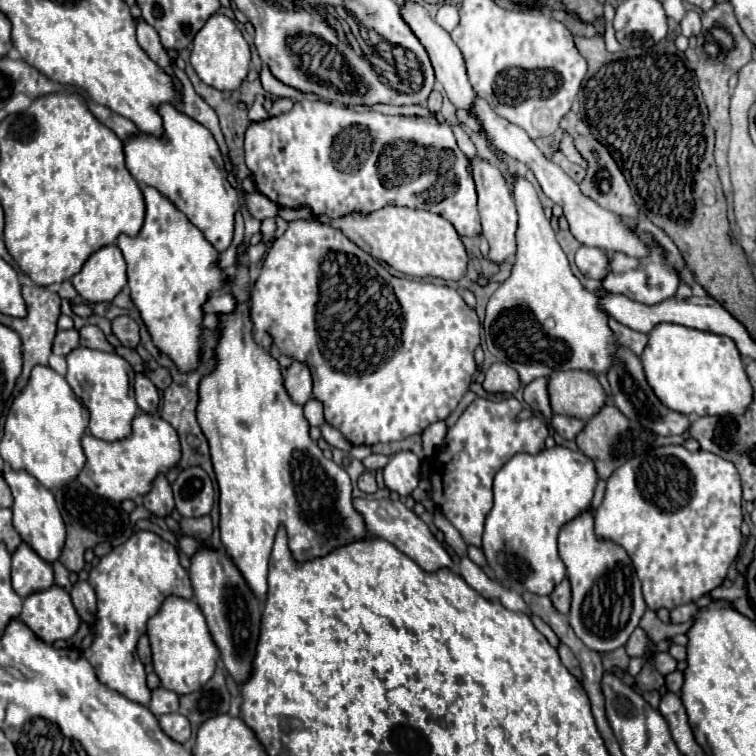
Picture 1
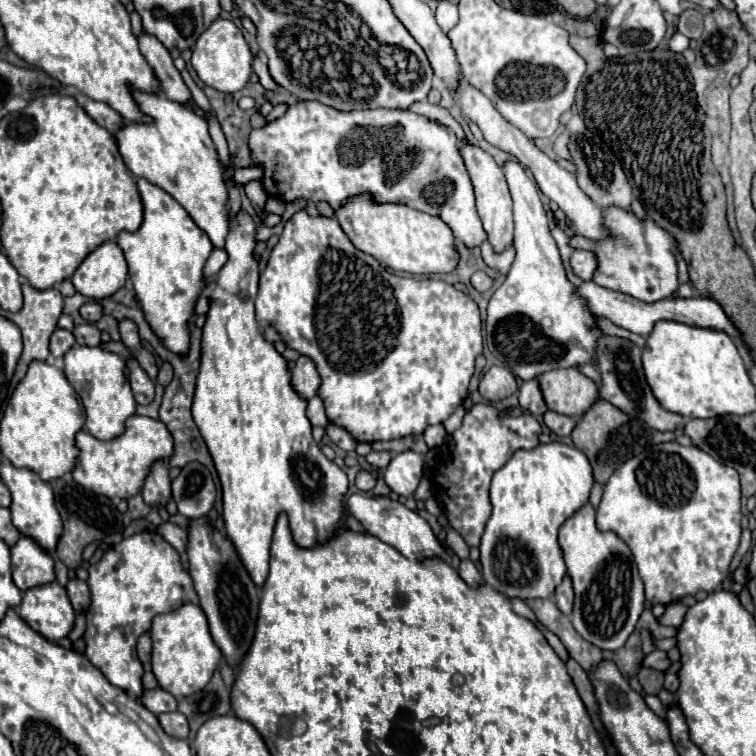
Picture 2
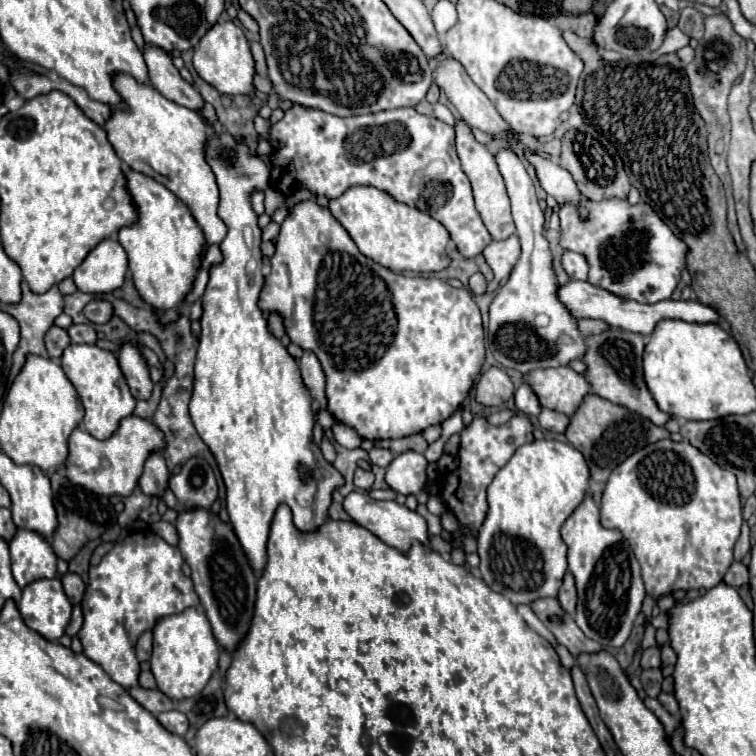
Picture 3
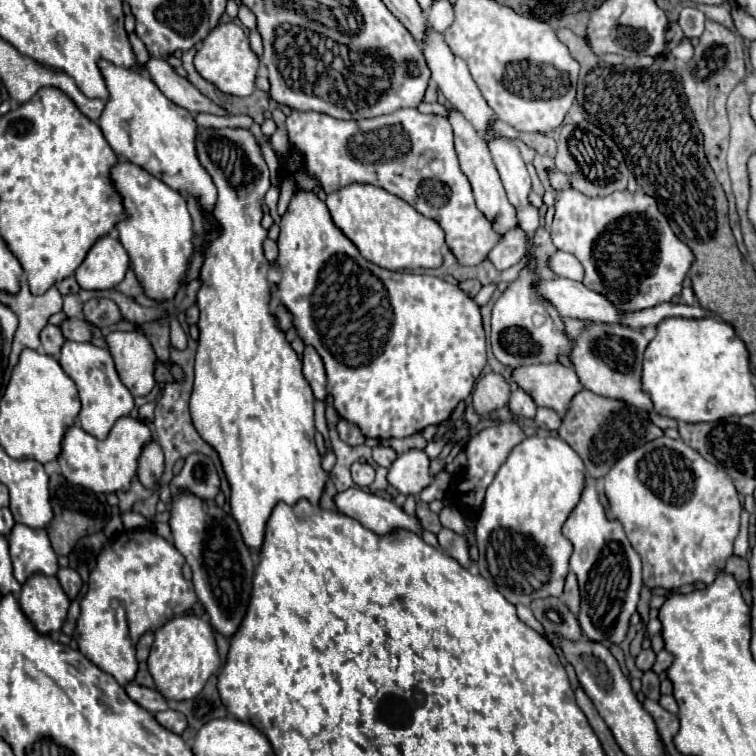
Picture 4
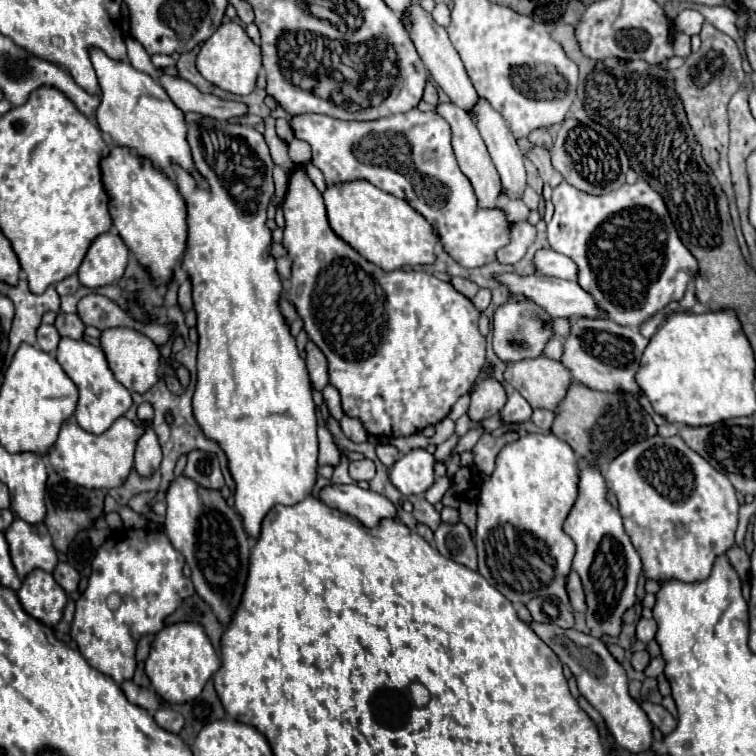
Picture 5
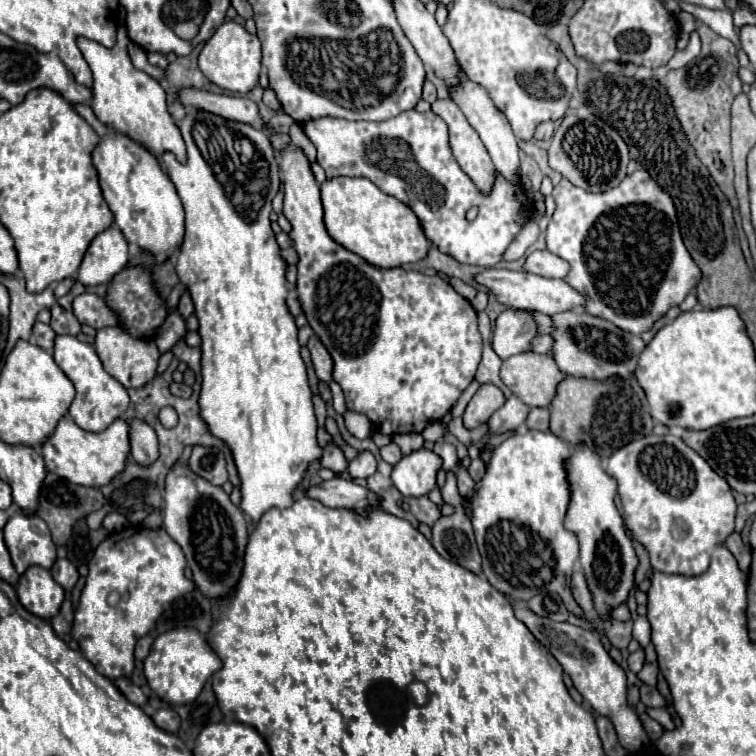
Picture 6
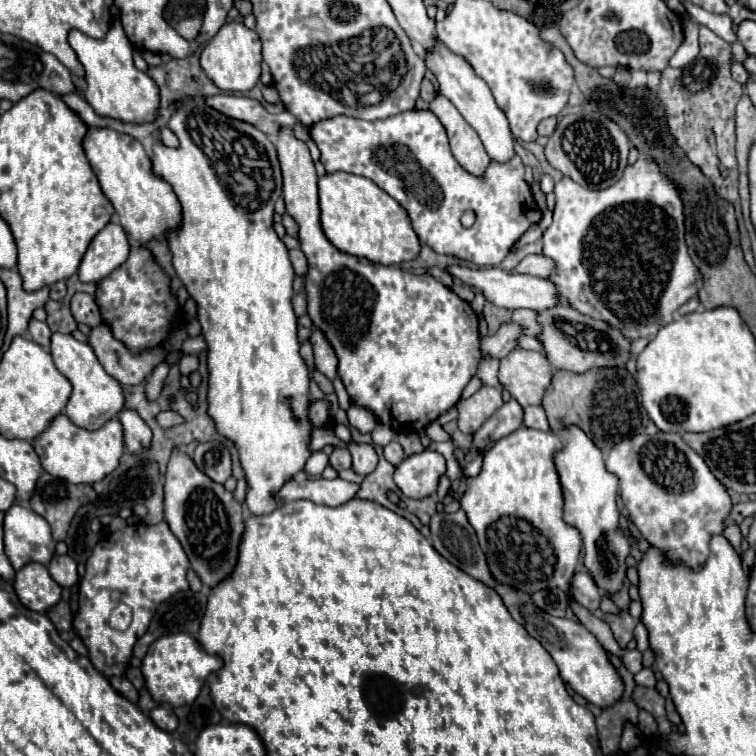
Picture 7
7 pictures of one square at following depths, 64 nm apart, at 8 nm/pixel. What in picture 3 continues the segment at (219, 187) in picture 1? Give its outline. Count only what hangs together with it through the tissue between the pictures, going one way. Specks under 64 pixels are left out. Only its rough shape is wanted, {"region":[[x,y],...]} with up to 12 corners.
{"region":[[128,74],[104,126],[126,166],[190,208],[205,255],[226,226],[206,122]]}

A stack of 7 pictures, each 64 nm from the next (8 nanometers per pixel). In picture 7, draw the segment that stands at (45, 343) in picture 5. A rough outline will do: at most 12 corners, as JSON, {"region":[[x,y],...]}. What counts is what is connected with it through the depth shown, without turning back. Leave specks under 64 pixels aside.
{"region":[[30,320],[28,334],[44,350],[50,350],[52,330],[46,322]]}

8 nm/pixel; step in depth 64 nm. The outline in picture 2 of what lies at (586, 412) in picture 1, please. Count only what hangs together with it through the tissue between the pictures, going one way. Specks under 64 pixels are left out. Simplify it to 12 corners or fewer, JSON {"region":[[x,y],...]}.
{"region":[[578,368],[542,374],[548,410],[580,420],[598,386]]}

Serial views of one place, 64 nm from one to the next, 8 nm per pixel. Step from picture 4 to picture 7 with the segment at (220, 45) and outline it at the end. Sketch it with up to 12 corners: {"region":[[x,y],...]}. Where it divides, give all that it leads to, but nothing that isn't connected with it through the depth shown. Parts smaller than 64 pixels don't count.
{"region":[[226,22],[204,46],[200,66],[228,92],[260,78],[260,38]]}

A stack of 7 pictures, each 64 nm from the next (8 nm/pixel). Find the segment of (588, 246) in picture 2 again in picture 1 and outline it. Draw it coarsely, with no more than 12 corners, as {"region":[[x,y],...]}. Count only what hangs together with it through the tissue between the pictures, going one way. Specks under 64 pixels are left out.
{"region":[[654,250],[612,254],[602,284],[654,306],[676,294],[676,270]]}

